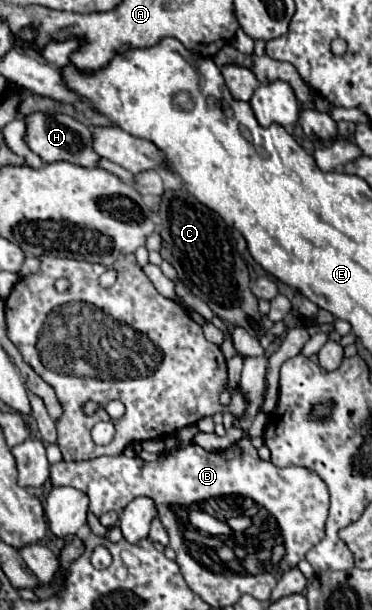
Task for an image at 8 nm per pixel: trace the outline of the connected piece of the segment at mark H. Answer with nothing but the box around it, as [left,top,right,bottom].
[25,111,99,167]

